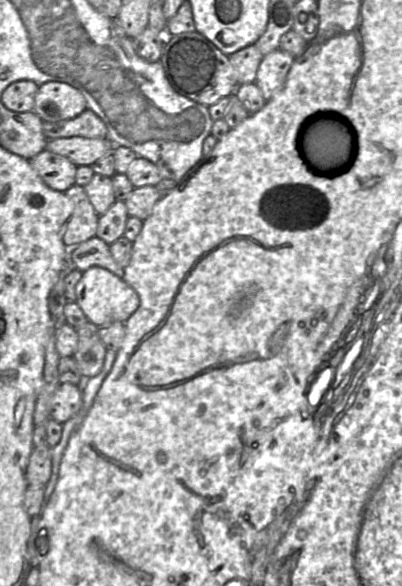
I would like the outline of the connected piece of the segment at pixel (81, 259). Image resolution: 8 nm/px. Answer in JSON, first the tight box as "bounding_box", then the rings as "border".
{"bounding_box":[70,236,124,278],"border":[[[98,236],[72,247],[70,249],[70,259],[73,266],[81,272],[98,266],[109,270],[119,278],[124,277],[124,268],[114,260],[110,245]]]}

